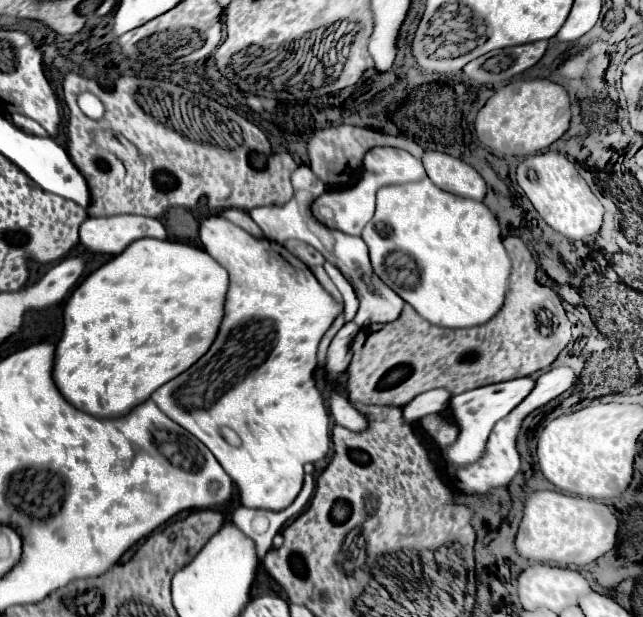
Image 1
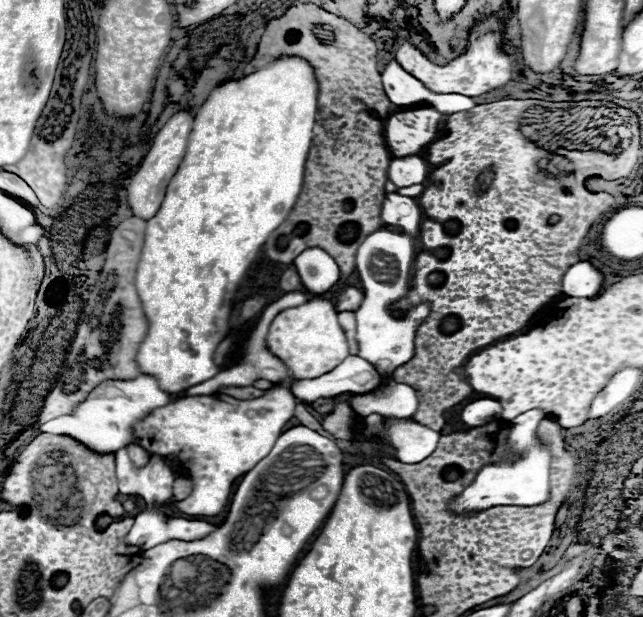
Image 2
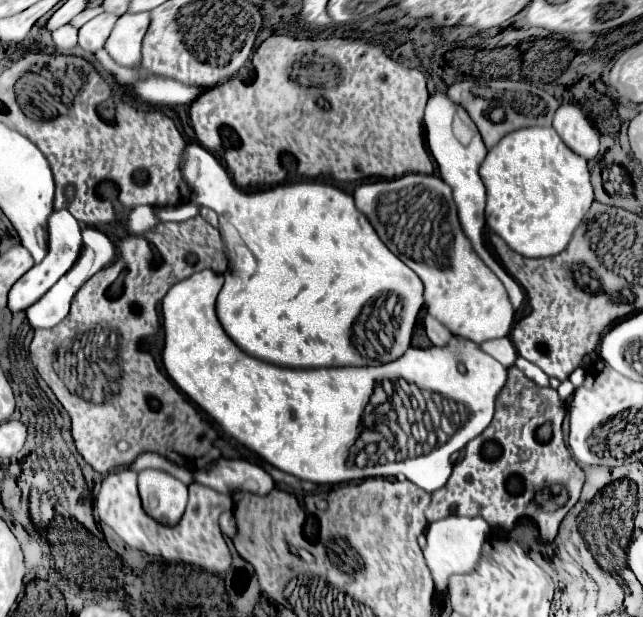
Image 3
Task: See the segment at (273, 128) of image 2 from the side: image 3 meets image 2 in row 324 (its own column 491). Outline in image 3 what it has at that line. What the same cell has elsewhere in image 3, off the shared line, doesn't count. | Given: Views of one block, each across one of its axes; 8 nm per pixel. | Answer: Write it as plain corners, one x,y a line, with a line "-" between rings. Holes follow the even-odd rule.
550,126
522,128
506,134
492,150
488,150
488,156
484,158
478,172
486,188
486,224
498,236
502,236
512,250
528,258
544,258
562,252
568,246
574,230
582,222
584,214
588,212
590,204
594,202
586,160
574,154

